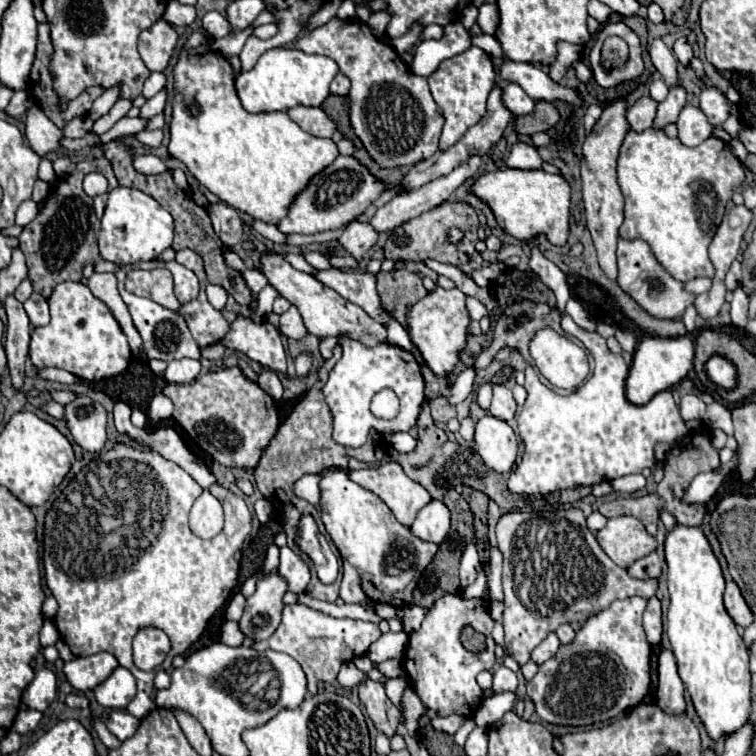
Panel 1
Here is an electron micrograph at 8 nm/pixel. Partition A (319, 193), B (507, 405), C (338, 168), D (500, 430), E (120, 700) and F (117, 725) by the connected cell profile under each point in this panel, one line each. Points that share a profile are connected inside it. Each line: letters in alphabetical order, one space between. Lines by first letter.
A C
B
D
E
F

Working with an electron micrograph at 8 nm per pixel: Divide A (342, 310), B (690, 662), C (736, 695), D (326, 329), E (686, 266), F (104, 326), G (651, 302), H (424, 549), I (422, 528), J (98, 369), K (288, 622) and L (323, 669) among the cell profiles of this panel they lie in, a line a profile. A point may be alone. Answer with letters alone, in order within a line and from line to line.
A D
B C
E
F J
G
H
I
K L

